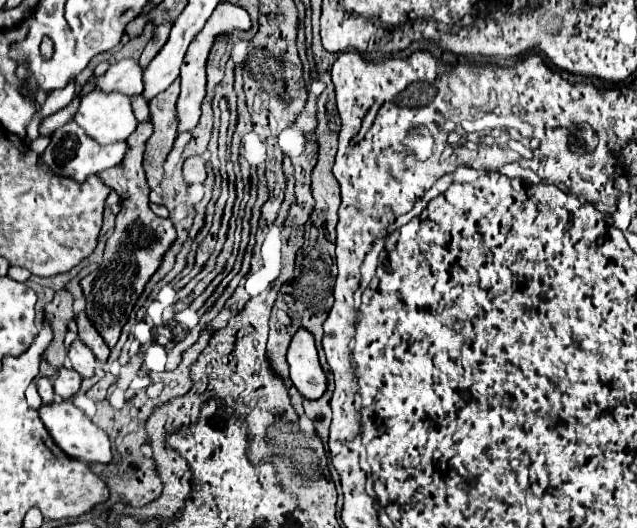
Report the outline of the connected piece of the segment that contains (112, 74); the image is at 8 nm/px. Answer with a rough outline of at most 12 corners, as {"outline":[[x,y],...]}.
{"outline":[[123,59],[95,77],[103,93],[141,95],[143,69]]}

